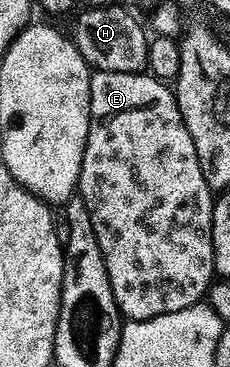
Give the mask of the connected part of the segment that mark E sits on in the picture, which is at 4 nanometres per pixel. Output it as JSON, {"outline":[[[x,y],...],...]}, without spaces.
{"outline":[[[93,71],[90,76],[90,114],[86,117],[84,157],[82,170],[78,173],[78,196],[83,200],[94,222],[94,235],[102,250],[102,258],[108,275],[108,285],[113,291],[114,302],[125,321],[149,320],[162,314],[174,314],[178,310],[193,308],[207,297],[214,283],[214,250],[212,249],[212,205],[214,193],[202,178],[202,166],[198,166],[198,154],[194,150],[194,138],[186,130],[186,122],[178,110],[175,91],[165,81],[144,72],[101,72]]]}

